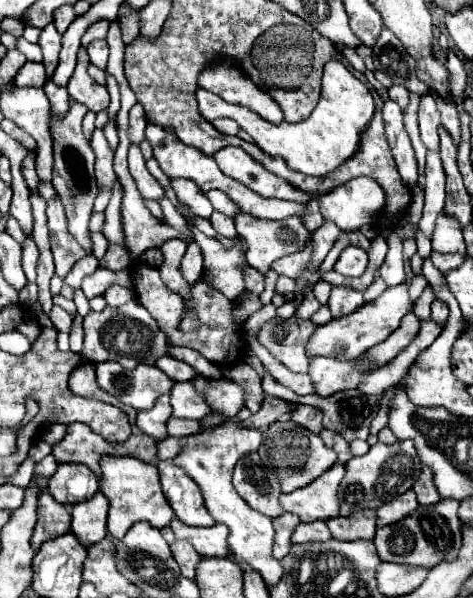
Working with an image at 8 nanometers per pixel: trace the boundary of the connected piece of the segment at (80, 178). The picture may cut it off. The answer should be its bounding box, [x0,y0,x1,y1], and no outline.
[51,105,99,255]

